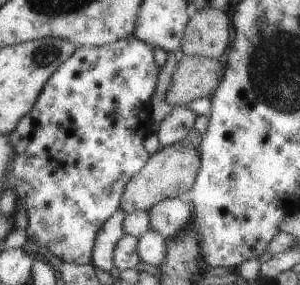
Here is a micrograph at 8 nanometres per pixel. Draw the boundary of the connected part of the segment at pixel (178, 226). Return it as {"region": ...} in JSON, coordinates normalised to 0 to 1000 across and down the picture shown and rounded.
{"region":[[[593,691],[537,702],[497,737],[497,804],[527,814],[550,839],[577,832],[633,786],[640,747],[643,723],[607,709]]]}

